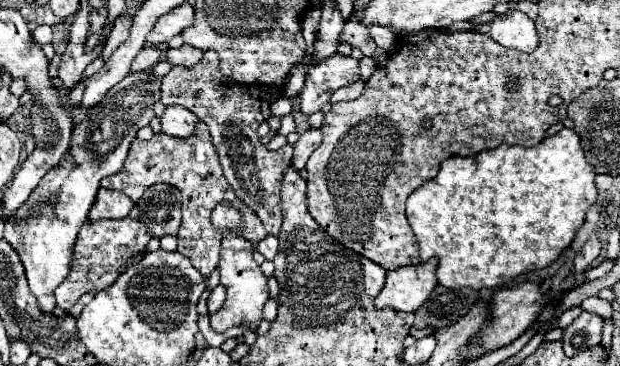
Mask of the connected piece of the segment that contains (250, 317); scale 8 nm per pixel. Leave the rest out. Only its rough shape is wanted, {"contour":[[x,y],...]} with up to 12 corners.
{"contour":[[214,207],[224,235],[218,273],[226,301],[210,315],[218,333],[256,331],[270,291],[242,237],[242,213]]}

